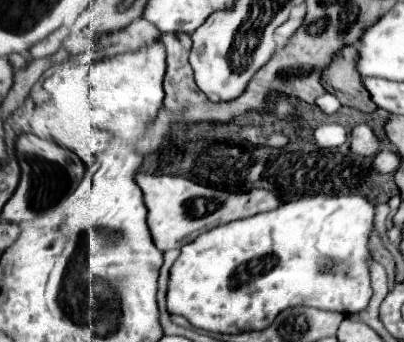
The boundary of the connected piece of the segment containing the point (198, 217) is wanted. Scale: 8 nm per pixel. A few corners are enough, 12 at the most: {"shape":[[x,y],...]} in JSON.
{"shape":[[136,173],[156,249],[280,205],[264,189],[228,193]]}

